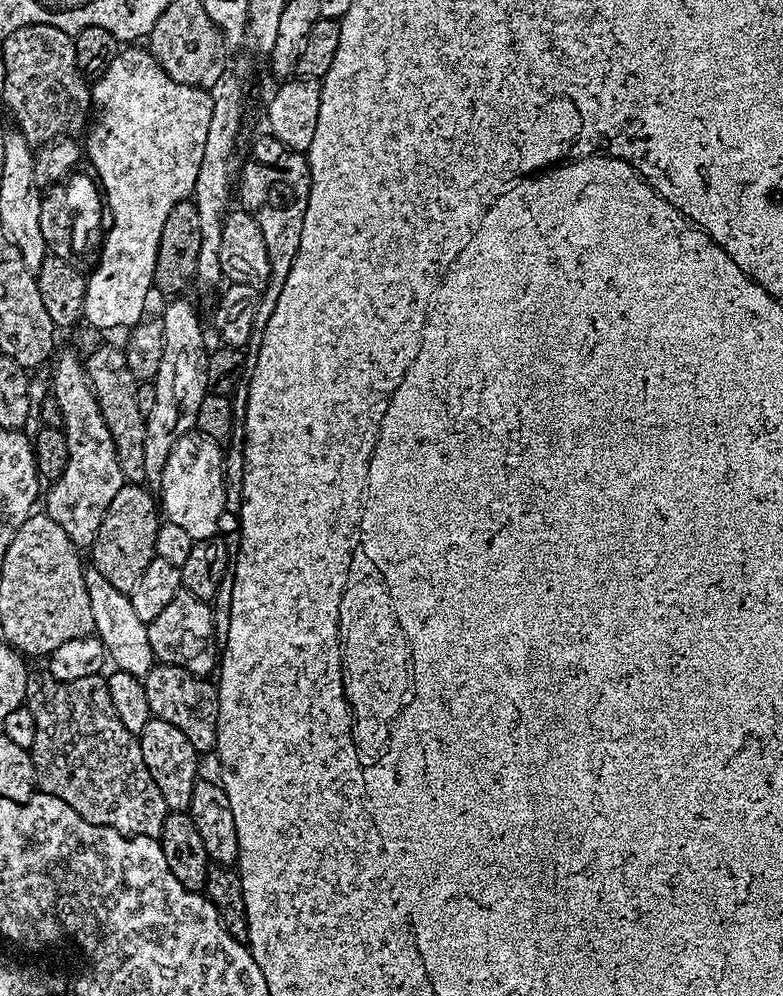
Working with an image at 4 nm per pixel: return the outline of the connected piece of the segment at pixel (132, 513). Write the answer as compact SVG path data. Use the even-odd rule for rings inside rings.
M136 482L125 483L122 490L118 490L118 495L114 497L114 502L110 502L110 510L106 510L106 518L102 518L102 526L98 530L98 538L94 541L90 549L91 567L98 570L98 574L102 574L102 578L106 578L106 582L110 582L110 586L114 586L114 590L119 592L131 593L134 586L138 586L138 581L142 579L142 574L146 574L146 566L150 566L150 562L156 555L156 535L160 529L162 520L158 515L158 500L155 495L152 496L147 492L147 487L141 486Z

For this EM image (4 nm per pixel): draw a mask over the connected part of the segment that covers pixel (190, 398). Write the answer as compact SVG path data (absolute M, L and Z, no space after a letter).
M172 298L164 308L162 323L164 326L164 349L162 366L154 381L156 397L152 400L152 409L146 412L146 466L144 474L147 483L159 485L160 475L166 458L176 444L176 437L193 431L198 418L198 406L202 398L209 395L208 390L208 354L204 348L204 332L200 329L200 316L186 298Z

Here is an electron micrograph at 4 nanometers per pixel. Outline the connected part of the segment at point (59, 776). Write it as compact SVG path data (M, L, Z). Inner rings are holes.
M41 674L29 675L26 705L36 719L36 733L31 746L32 761L37 768L36 783L45 796L57 796L66 802L86 822L106 826L121 832L123 836L146 836L159 833L166 815L164 799L142 762L142 750L137 733L126 730L114 714L114 702L110 702L110 690L103 675L87 676L77 680L55 680Z

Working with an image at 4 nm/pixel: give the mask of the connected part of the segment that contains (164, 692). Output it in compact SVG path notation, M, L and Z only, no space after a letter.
M159 662L153 663L152 669L142 679L146 686L146 699L150 702L153 717L178 726L178 730L182 730L182 734L190 738L197 753L211 753L216 747L216 727L218 726L220 693L217 685L211 679L187 672L182 666Z

